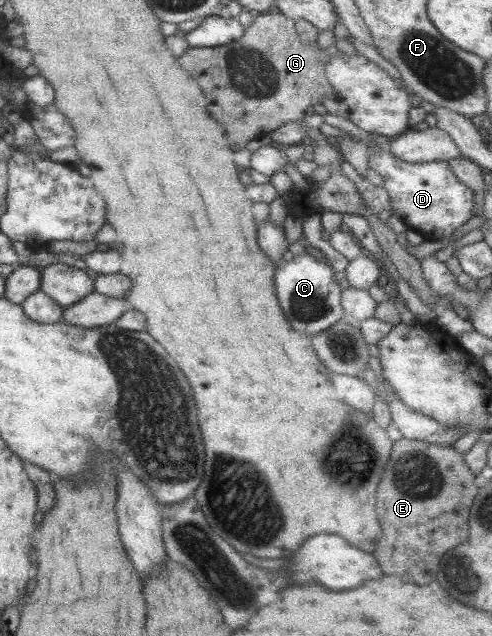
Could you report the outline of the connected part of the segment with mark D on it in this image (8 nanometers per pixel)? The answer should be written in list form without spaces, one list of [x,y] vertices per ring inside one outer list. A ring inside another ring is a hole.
[[[388,143],[380,149],[380,152],[369,152],[367,162],[368,167],[384,180],[390,211],[407,227],[420,232],[425,240],[450,240],[455,229],[471,217],[472,190],[456,179],[447,161],[406,163],[390,153]]]

